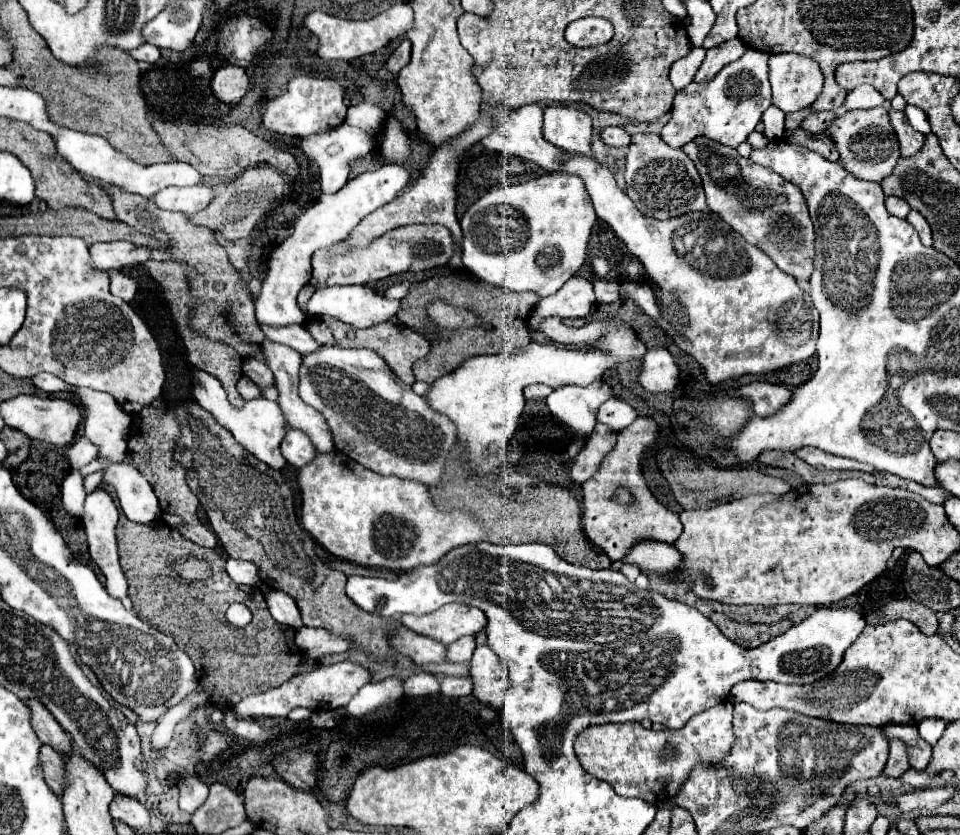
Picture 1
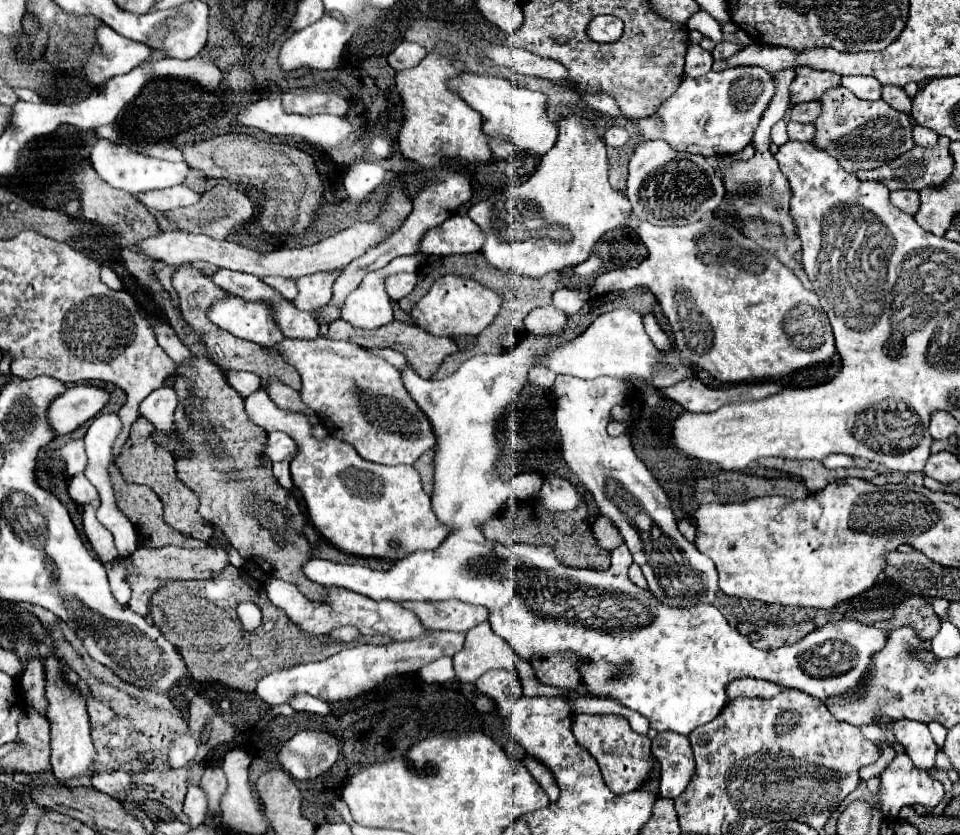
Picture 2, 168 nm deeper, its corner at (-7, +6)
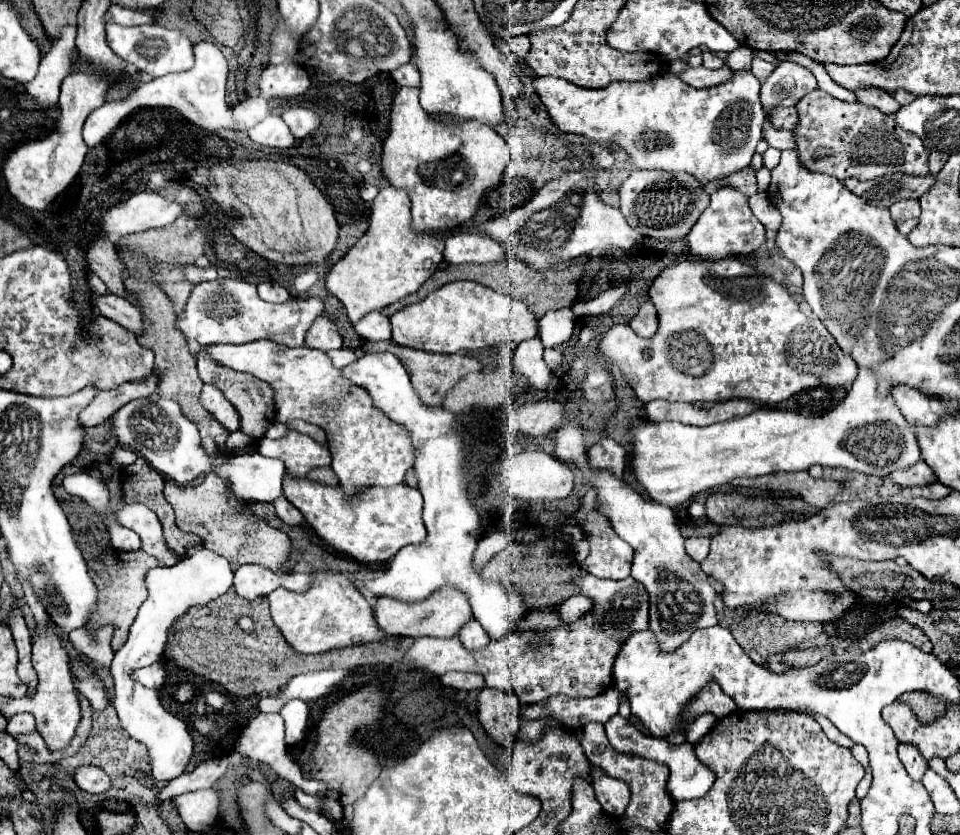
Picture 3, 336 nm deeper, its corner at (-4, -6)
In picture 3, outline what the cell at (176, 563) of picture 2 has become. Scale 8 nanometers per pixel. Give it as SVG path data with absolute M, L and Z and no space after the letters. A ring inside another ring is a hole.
M112 550L108 556L100 556L94 562L88 562L88 570L92 580L98 586L98 608L94 612L94 616L90 616L90 624L88 628L98 628L102 624L114 624L114 638L112 638L112 650L116 652L118 648L124 646L130 626L136 620L138 608L140 604L148 598L148 588L146 588L146 574L150 568L156 568L160 562L138 550L138 552L118 552Z

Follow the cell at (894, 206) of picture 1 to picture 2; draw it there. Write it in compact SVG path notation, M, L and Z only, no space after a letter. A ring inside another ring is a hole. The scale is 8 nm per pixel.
M895 190L895 192L891 192L891 202L893 202L893 206L897 206L899 210L903 210L911 216L919 210L919 194L913 192L913 190Z

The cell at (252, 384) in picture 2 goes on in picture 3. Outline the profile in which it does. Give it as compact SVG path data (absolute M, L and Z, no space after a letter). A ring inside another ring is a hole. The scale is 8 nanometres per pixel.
M206 384L206 386L202 388L200 402L202 402L204 408L206 408L212 416L216 416L216 420L220 420L230 432L234 432L234 430L240 428L240 416L238 416L238 412L236 412L236 408L226 400L226 396L224 396L218 388Z

